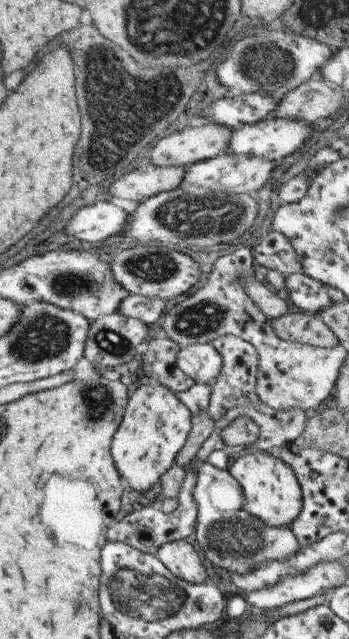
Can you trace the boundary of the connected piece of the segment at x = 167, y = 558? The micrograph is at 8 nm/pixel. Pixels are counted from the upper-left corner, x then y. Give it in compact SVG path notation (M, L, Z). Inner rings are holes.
M180 540L165 543L156 556L178 579L191 584L201 584L208 581L209 577L196 551L193 541Z

